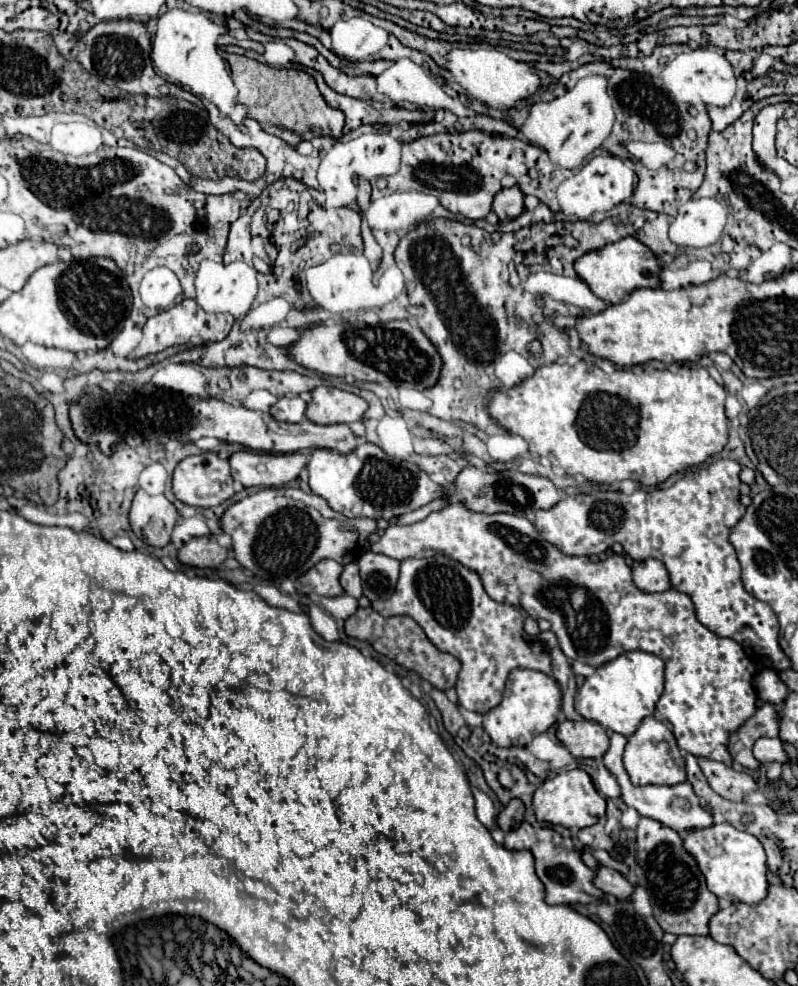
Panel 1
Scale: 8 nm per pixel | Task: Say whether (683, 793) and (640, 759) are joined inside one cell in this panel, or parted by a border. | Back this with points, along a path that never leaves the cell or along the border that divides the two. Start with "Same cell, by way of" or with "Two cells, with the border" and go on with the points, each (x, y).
Two cells, with the border (627, 738), (622, 761), (631, 782), (635, 786), (676, 786), (686, 781)

